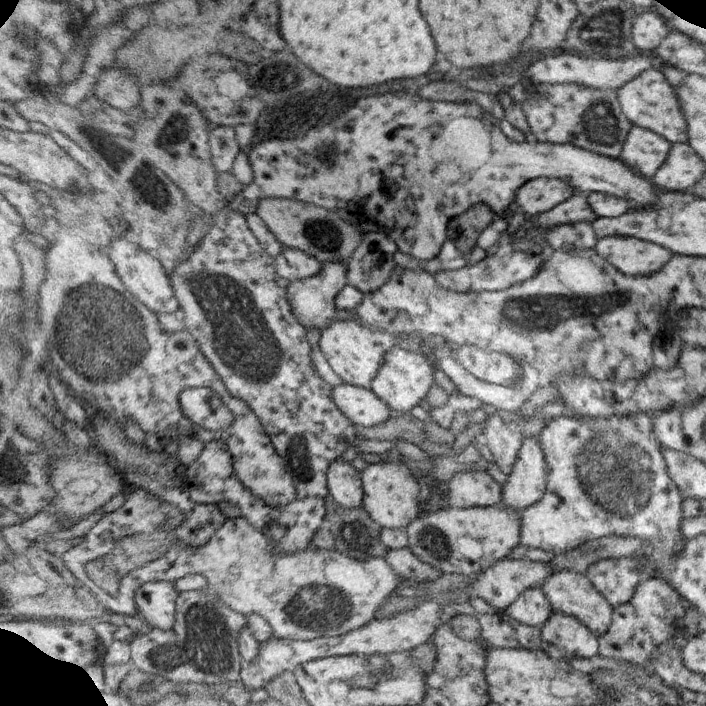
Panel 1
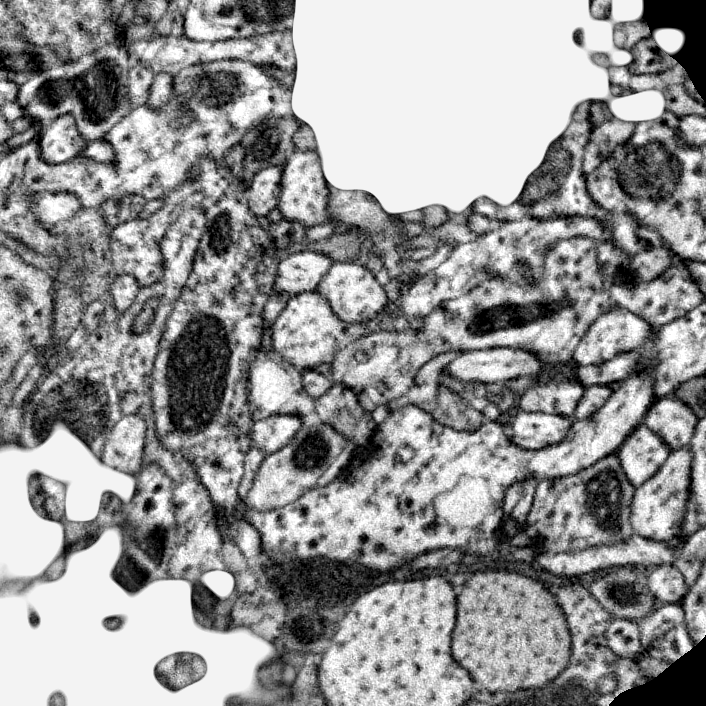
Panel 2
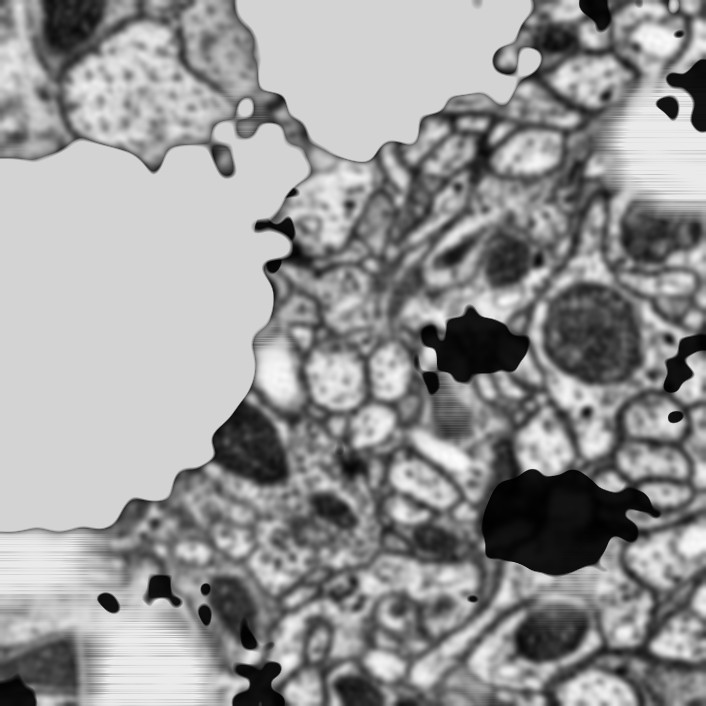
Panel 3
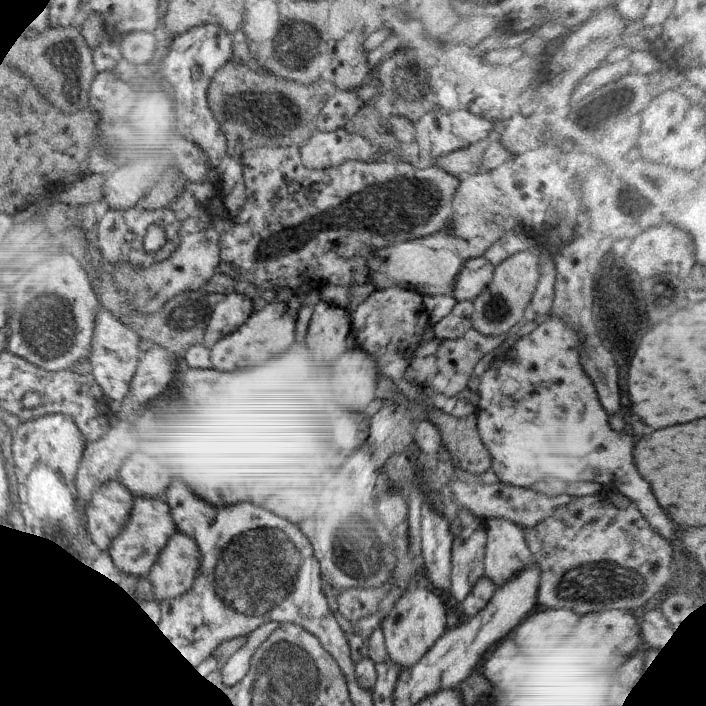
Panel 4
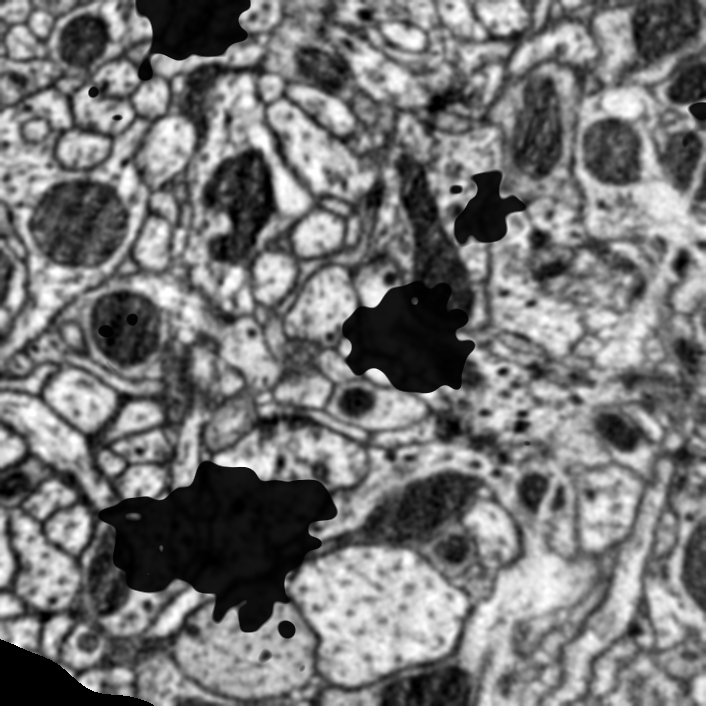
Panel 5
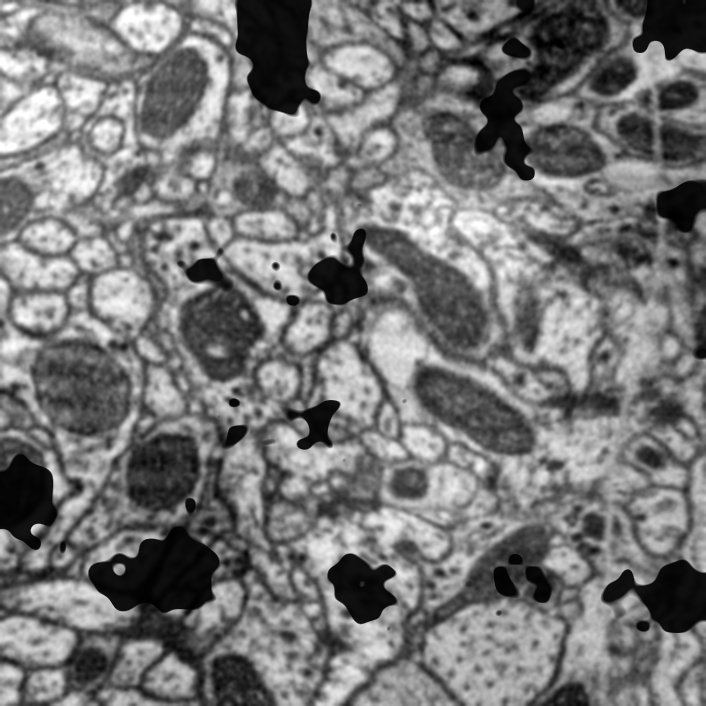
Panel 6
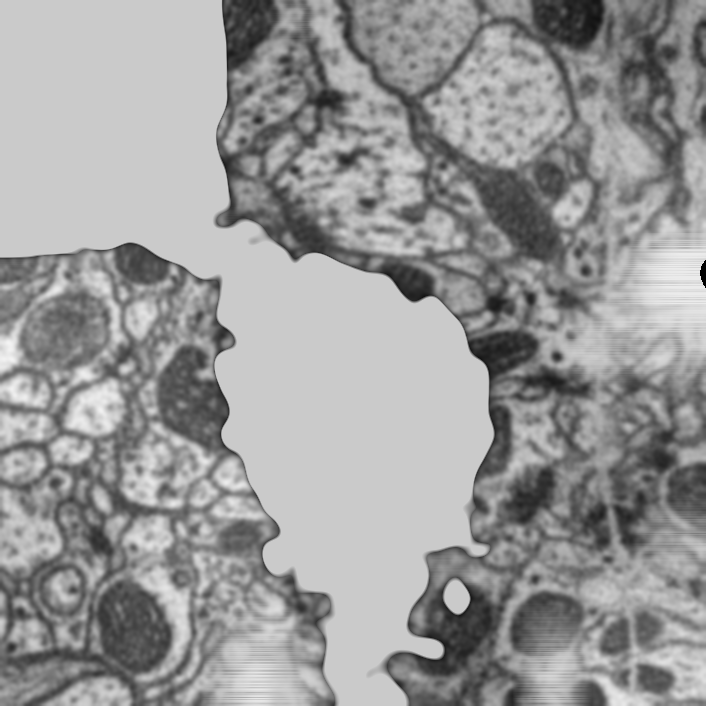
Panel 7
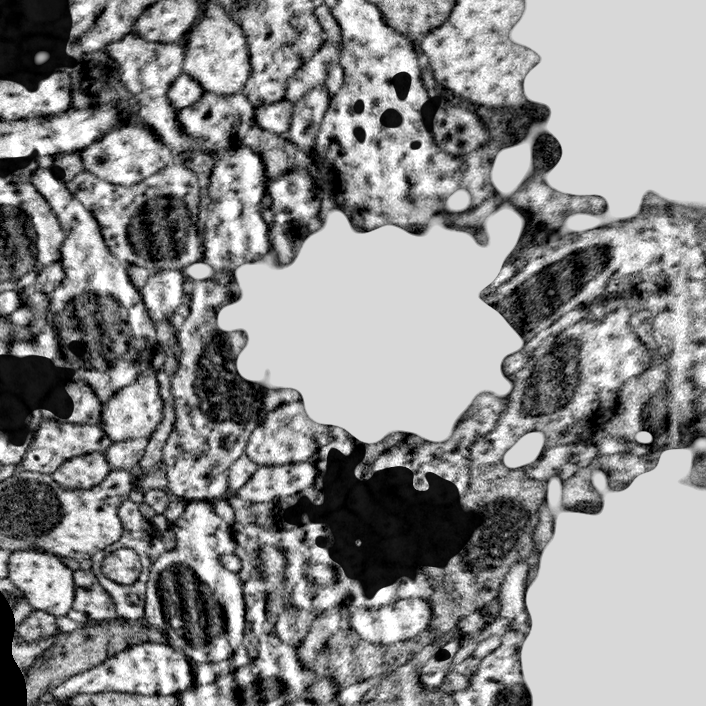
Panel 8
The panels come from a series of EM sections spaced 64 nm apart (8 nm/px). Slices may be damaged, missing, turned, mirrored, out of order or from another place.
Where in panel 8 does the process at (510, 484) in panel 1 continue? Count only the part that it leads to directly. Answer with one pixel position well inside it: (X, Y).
(163, 293)

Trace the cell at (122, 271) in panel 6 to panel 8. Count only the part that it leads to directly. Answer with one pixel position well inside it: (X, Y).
(134, 413)

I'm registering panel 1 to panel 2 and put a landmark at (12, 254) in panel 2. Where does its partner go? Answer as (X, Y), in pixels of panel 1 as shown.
(88, 522)

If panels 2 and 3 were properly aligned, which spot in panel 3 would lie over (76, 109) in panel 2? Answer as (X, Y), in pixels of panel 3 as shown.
(331, 700)

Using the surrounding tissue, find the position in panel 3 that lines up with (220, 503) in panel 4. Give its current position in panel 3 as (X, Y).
(570, 415)

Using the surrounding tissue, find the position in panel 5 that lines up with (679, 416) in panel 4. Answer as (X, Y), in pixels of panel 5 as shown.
(308, 610)

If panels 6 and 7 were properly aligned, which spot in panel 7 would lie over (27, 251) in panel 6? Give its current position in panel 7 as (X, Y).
(0, 452)

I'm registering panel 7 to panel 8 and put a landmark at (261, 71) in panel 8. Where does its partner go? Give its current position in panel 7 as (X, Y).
(237, 121)

